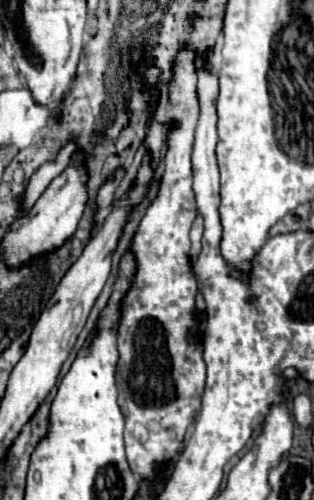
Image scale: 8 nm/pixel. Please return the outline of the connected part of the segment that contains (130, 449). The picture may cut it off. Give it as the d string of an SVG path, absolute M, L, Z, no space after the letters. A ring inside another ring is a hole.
M183 50L177 54L173 64L173 84L169 86L167 112L171 120L171 128L167 130L167 152L165 152L165 174L161 176L161 186L155 202L149 206L145 218L141 220L137 234L131 244L131 252L135 256L135 278L131 290L127 290L121 302L121 318L117 322L117 350L119 362L115 370L117 390L119 390L119 406L125 416L125 450L127 460L133 472L143 478L155 478L155 466L159 462L171 460L183 450L187 428L195 422L195 416L201 408L201 396L205 390L205 362L201 344L197 344L197 352L193 348L191 328L195 320L195 296L197 282L189 260L189 232L193 220L197 216L195 194L191 188L191 150L195 138L195 126L199 116L197 102L197 72L193 66L193 54Z

